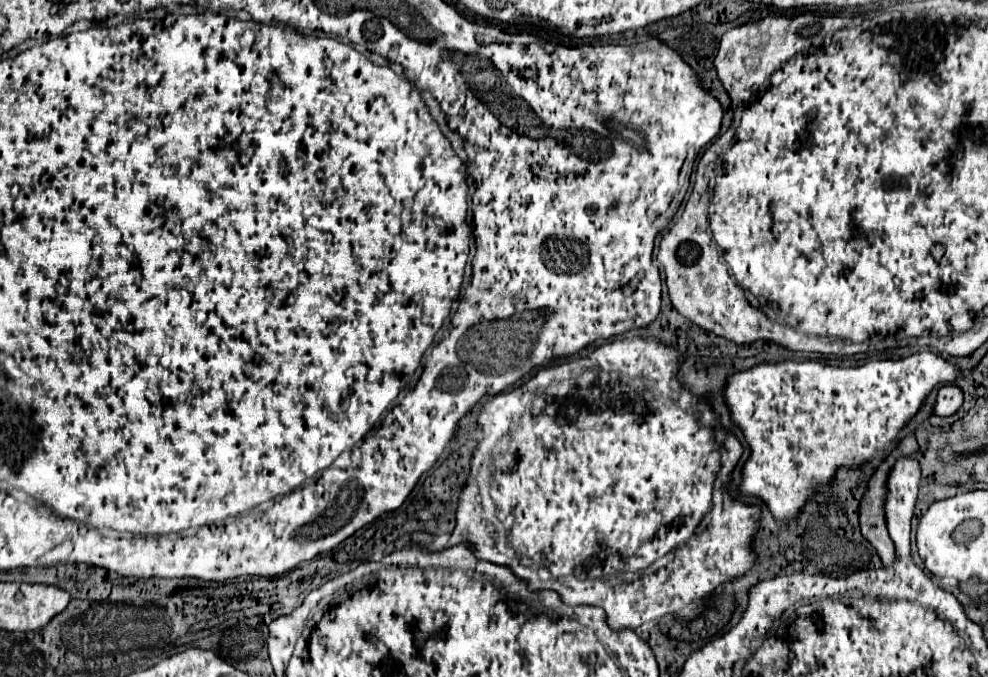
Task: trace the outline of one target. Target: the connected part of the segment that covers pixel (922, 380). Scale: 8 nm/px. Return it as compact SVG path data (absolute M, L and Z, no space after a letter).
M931 351L861 367L787 361L729 377L725 401L751 445L741 491L765 501L777 519L799 517L799 509L813 499L817 487L831 487L839 467L851 469L883 451L915 417L931 389L957 377L961 371Z

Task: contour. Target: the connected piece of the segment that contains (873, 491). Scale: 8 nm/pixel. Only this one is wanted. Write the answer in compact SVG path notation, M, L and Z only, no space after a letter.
M913 435L901 439L897 447L885 457L885 461L879 463L871 479L867 481L867 491L859 503L859 525L863 537L877 549L883 565L891 565L895 559L895 547L887 533L887 525L883 521L883 495L885 495L885 477L901 455L915 455L917 453L917 441Z

